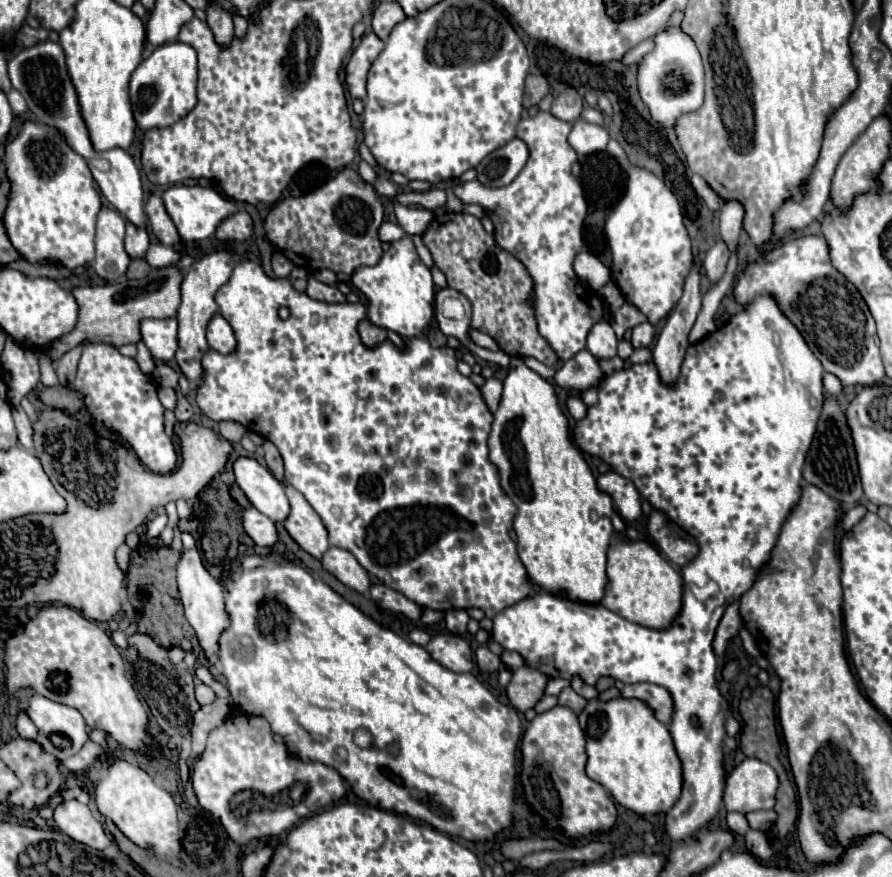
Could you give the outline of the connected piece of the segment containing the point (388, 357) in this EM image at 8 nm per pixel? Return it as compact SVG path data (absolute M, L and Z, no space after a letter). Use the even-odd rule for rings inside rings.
M249 259L236 264L230 280L216 292L216 302L220 306L220 314L228 320L228 324L236 334L236 350L232 354L220 354L212 348L204 352L202 356L204 380L198 386L196 402L210 420L238 422L246 430L252 430L262 438L274 442L274 446L282 454L288 484L296 488L308 500L308 504L318 512L318 516L322 518L328 530L328 540L332 546L352 552L354 558L370 576L402 592L406 598L410 598L422 608L432 608L442 612L454 610L454 608L464 608L464 610L480 608L486 612L488 618L494 618L500 610L520 602L530 594L532 586L528 582L528 572L524 570L524 564L516 554L516 542L510 538L516 506L500 488L498 470L488 460L486 440L492 426L492 412L482 400L478 386L474 386L470 378L462 376L456 370L456 352L452 348L448 346L432 348L426 338L410 338L404 348L398 348L390 340L380 342L380 346L368 348L360 342L360 334L358 334L358 322L364 318L364 304L316 302L314 298L308 298L306 292L298 292L292 286L292 278L270 278L264 274L260 264ZM282 306L290 310L290 316L286 320L278 316L278 310Z

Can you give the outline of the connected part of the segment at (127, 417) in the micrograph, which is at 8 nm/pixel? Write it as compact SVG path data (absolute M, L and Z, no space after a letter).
M86 344L72 388L84 394L84 404L92 418L118 432L152 472L170 474L176 468L178 454L164 432L164 406L158 400L158 388L150 376L140 372L134 358L118 354L110 344Z

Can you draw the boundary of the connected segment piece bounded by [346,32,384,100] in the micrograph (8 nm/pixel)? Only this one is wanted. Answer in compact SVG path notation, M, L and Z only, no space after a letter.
M368 32L358 48L352 52L348 64L346 64L346 86L352 100L364 100L366 98L366 74L376 56L382 52L384 42L376 38L376 34Z

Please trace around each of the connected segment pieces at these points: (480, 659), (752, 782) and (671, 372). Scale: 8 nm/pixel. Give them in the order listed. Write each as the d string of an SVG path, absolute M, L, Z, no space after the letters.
M478 646L474 654L476 654L476 664L478 664L478 668L480 668L482 672L496 672L496 670L502 668L500 658L498 658L496 654L492 654L492 652L488 650L488 646Z
M758 758L742 760L728 776L724 786L724 806L740 814L774 808L778 778L772 766Z
M692 268L688 278L686 278L686 286L684 286L684 294L676 306L676 310L668 316L668 322L666 326L662 328L654 348L652 348L652 356L654 356L654 366L658 368L658 374L660 374L660 380L666 384L666 386L674 386L676 384L676 378L680 374L680 364L684 360L684 354L686 354L686 348L690 346L688 342L688 334L690 334L690 328L694 326L696 322L696 316L698 316L698 310L700 310L700 302L702 302L702 294L700 294L700 272L698 268Z

